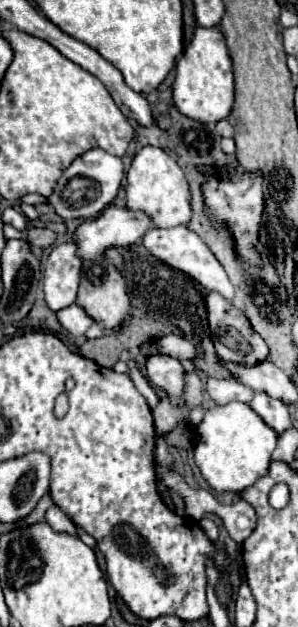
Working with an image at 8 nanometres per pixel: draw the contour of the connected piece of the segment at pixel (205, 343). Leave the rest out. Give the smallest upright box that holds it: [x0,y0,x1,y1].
[80,243,230,379]

